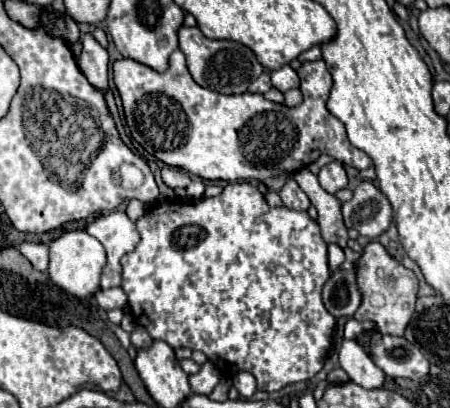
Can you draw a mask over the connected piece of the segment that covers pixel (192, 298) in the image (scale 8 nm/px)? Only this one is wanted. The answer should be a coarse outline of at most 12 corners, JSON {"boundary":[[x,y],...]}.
{"boundary":[[250,182],[164,202],[134,322],[258,390],[330,350],[326,242]]}

